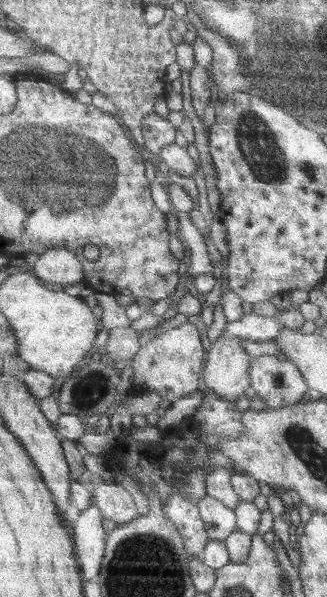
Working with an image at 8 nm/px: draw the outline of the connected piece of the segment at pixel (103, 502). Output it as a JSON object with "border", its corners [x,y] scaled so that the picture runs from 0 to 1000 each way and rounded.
{"border":[[[284,801],[272,817],[318,868],[346,871],[358,878],[388,878],[422,866],[407,831],[361,809],[324,811]]]}

